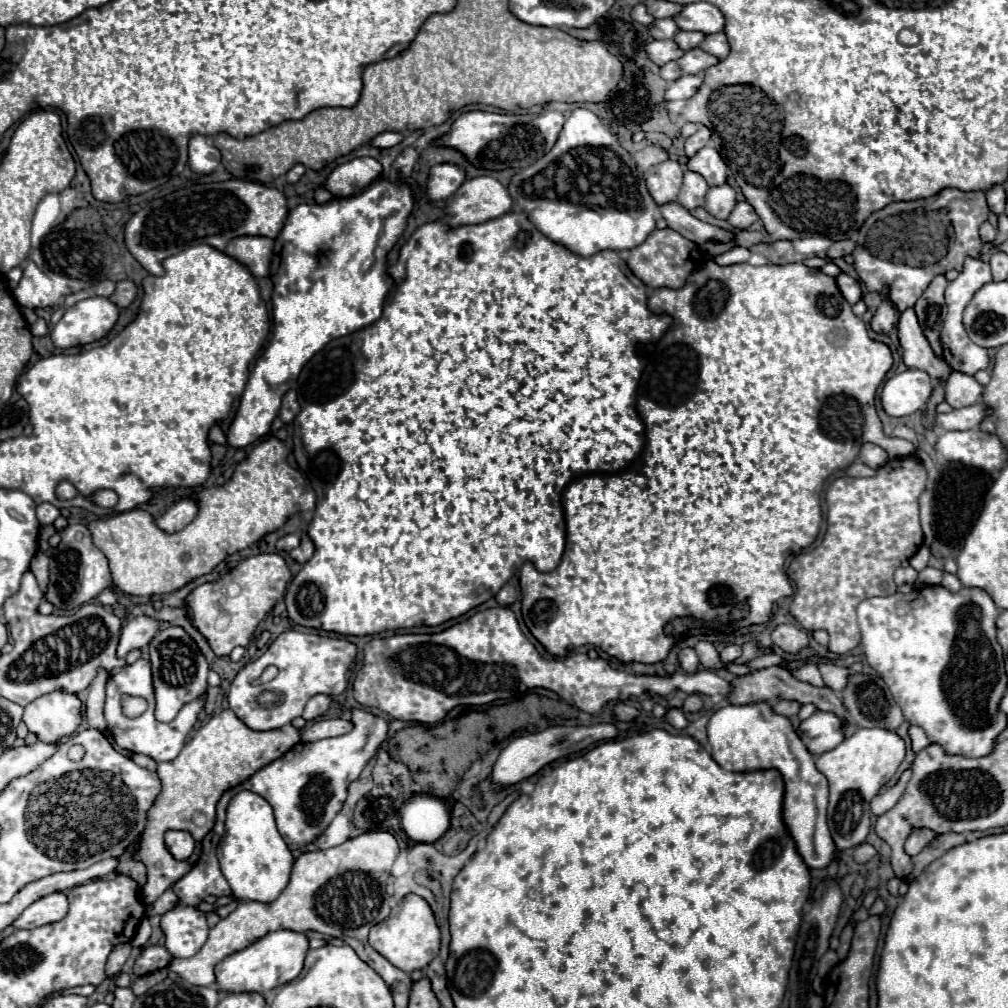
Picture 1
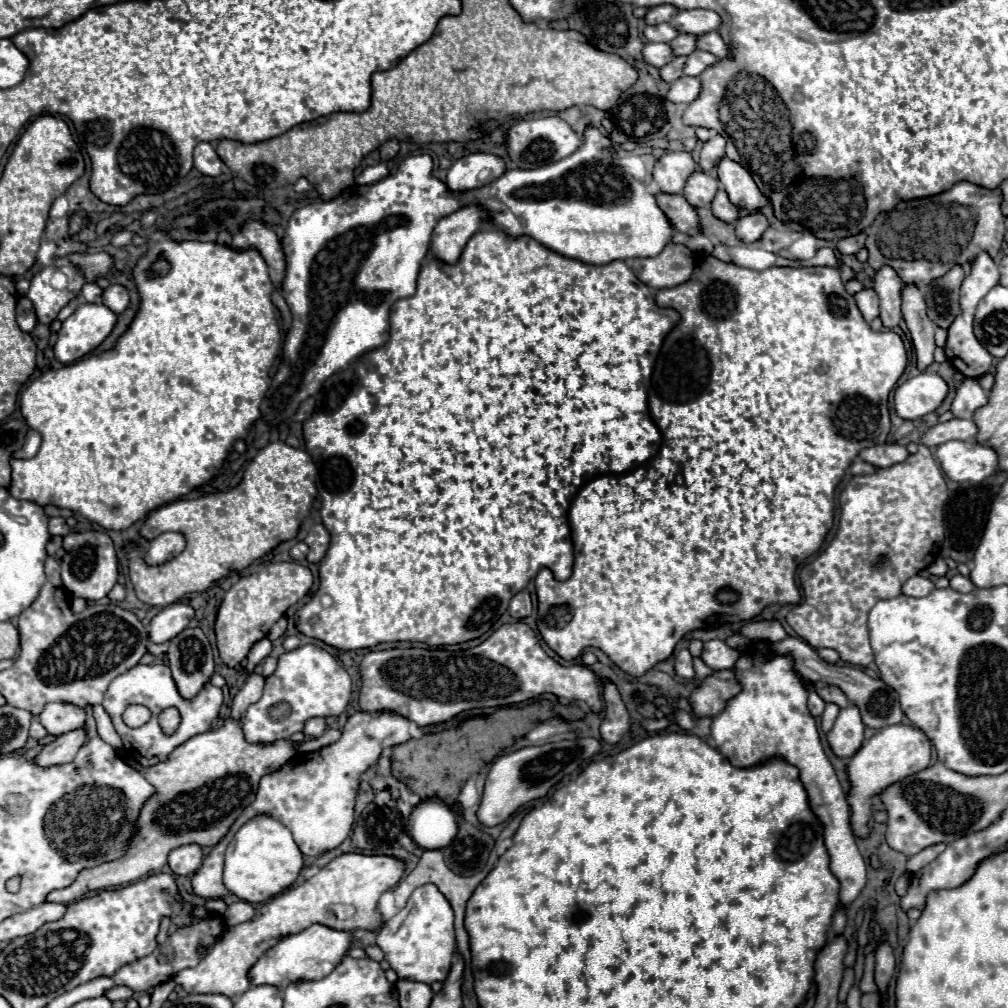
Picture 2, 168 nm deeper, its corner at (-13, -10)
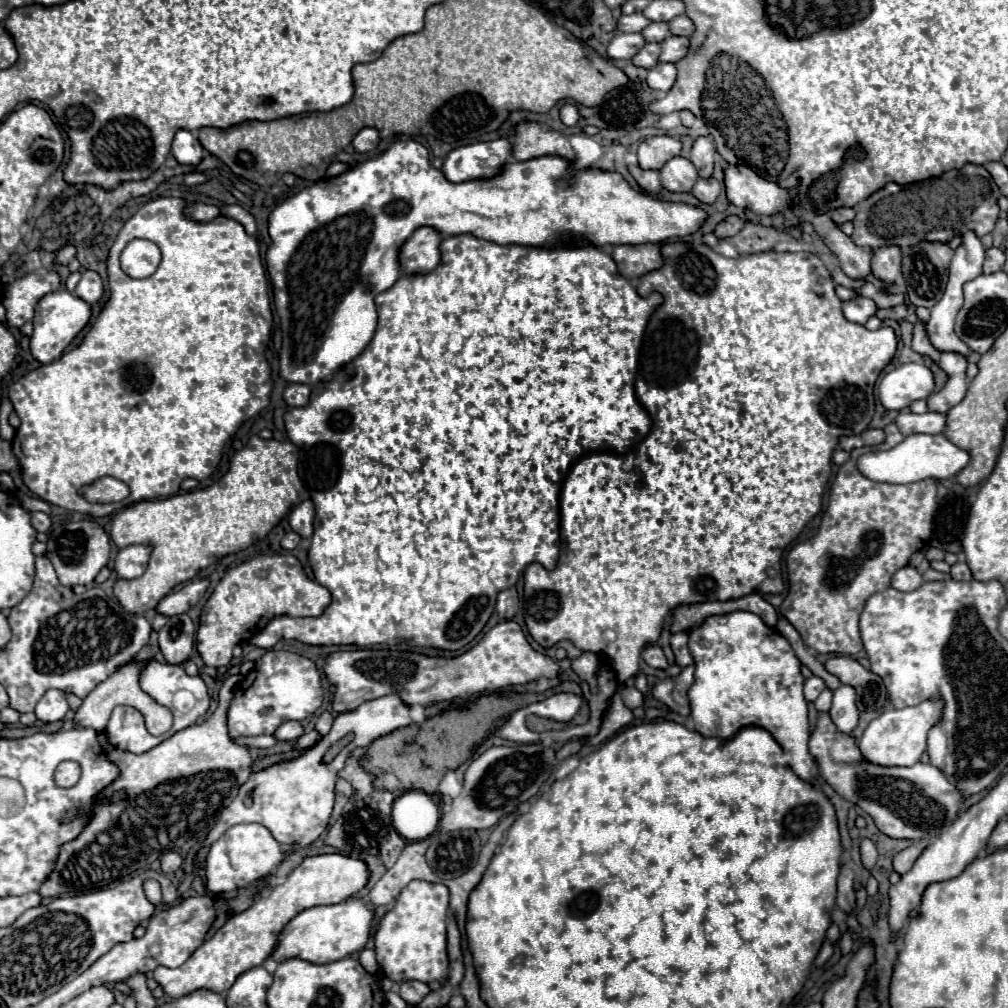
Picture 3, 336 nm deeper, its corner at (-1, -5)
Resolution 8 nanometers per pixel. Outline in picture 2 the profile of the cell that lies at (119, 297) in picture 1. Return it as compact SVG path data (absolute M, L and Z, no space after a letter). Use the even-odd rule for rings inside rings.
M112 284L110 288L106 288L102 298L104 298L104 306L108 306L116 314L122 314L130 304L128 290L124 286L118 286L118 284Z

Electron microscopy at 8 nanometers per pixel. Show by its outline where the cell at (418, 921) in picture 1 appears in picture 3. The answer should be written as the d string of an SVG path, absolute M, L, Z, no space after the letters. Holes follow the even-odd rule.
M412 881L398 895L392 911L384 915L376 931L376 959L384 973L396 985L404 981L446 981L448 953L446 953L446 915L450 891L444 883Z

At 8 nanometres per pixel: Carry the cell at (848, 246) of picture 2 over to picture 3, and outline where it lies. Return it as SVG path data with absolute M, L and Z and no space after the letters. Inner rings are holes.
M840 207L840 209L834 209L832 211L832 219L836 219L836 223L846 223L846 221L852 221L854 219L854 209L852 207Z

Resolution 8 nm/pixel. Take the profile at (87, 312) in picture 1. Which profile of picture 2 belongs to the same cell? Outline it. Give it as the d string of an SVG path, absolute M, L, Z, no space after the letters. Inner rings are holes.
M84 304L62 322L54 344L56 360L70 364L98 348L116 326L116 314L104 304Z

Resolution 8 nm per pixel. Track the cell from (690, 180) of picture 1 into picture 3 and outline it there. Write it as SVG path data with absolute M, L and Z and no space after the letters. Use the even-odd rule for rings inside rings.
M672 157L668 163L660 167L662 187L668 191L690 191L692 183L698 179L698 171L686 157Z

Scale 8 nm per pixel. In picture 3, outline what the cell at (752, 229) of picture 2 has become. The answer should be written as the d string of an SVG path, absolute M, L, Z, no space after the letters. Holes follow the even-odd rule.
M730 215L730 217L726 217L722 223L718 223L714 235L716 235L718 239L728 239L728 237L732 237L734 233L738 233L742 227L744 227L744 221L742 221L740 217L736 217L736 215Z

